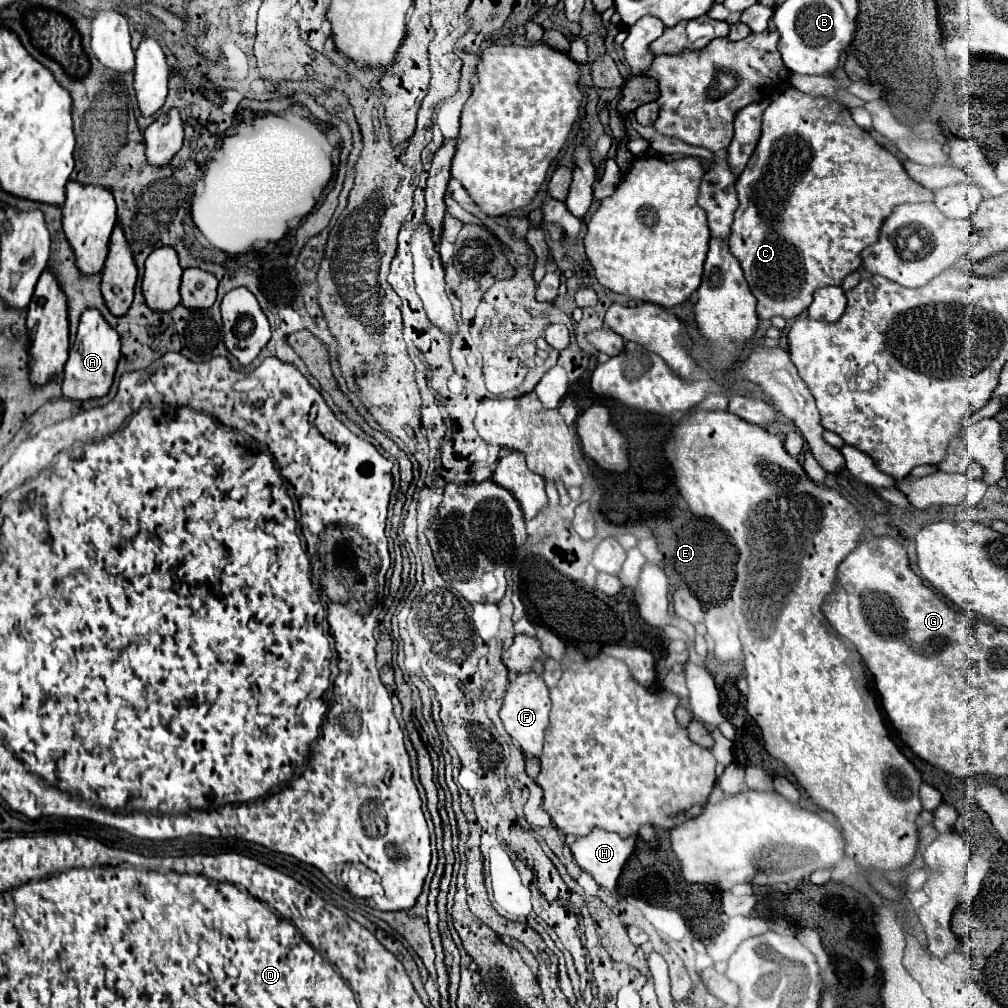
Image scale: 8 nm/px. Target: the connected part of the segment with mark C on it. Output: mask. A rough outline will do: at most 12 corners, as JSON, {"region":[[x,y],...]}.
{"region":[[781,91],[729,247],[761,319],[933,201],[841,101]]}

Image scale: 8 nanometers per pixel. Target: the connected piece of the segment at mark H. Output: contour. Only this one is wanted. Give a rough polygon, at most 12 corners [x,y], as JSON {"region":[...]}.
{"region":[[593,829],[565,843],[583,871],[615,891],[637,835]]}

